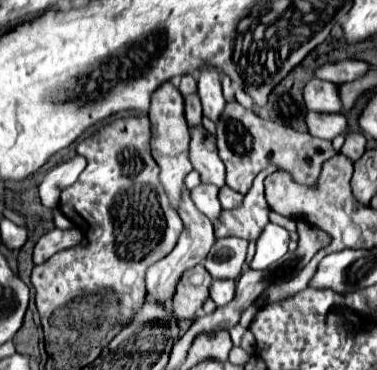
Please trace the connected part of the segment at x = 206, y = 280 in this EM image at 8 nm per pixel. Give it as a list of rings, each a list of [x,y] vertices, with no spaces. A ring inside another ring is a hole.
[[[203,266],[189,268],[187,272],[183,272],[183,276],[175,288],[175,296],[173,296],[173,304],[171,304],[173,314],[177,318],[193,318],[195,312],[207,300],[211,282],[213,282],[213,278],[209,276],[209,272]]]

